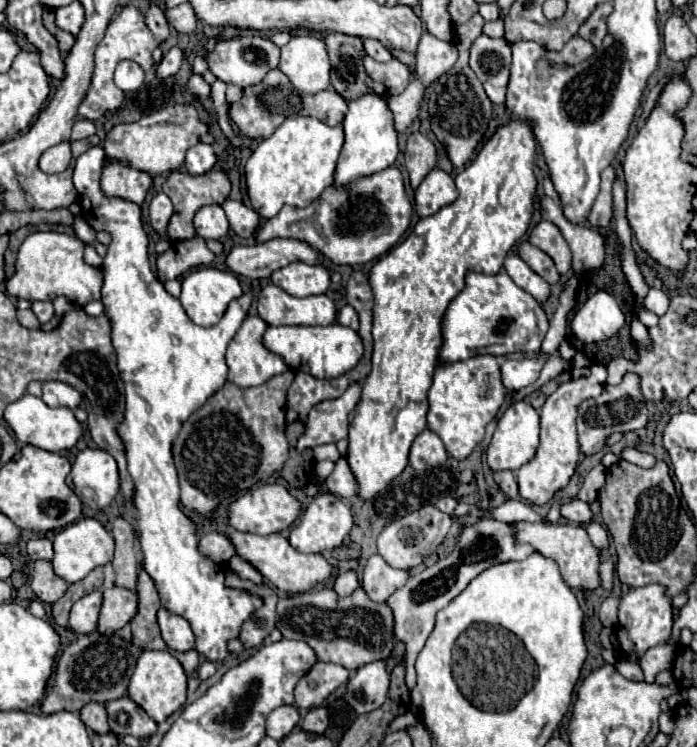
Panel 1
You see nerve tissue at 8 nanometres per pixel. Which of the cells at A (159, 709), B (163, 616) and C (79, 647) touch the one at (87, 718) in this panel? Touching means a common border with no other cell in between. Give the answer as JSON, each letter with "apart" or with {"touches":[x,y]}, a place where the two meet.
{"A":"apart","B":"apart","C":{"touches":[89,703]}}

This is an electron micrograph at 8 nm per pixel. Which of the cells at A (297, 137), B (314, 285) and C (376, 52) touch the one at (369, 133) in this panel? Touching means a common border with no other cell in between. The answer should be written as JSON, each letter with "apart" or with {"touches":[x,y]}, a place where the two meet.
{"A":{"touches":[339,152]},"B":"apart","C":"apart"}

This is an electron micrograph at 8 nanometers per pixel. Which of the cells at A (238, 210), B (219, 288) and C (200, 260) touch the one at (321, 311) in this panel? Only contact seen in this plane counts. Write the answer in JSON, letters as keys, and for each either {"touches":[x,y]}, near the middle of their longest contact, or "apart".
{"A":"apart","B":"apart","C":"apart"}

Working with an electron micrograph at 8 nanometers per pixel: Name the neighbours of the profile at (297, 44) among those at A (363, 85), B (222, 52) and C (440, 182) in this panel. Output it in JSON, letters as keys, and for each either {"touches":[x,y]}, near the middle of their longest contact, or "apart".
{"A":{"touches":[329,60]},"B":{"touches":[280,57]},"C":"apart"}

